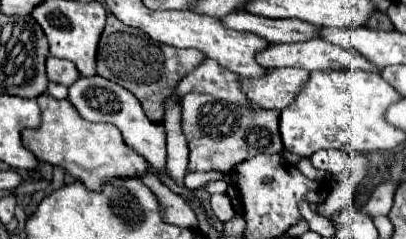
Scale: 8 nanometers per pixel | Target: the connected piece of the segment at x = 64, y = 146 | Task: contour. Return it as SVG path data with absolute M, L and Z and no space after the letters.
M45 93L37 101L43 113L43 121L39 129L23 131L23 143L39 157L39 161L63 167L89 191L101 191L101 187L111 179L141 179L145 173L149 173L147 161L125 145L115 125L83 121L83 117L71 109L67 99L61 101Z

